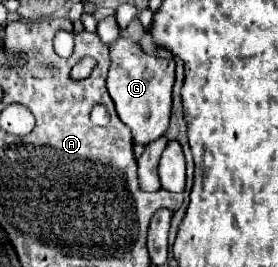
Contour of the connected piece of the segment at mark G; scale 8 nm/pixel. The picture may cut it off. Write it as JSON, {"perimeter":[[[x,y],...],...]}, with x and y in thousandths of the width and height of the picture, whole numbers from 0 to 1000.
{"perimeter":[[[424,142],[396,165],[396,270],[388,270],[388,345],[410,375],[424,442],[468,479],[482,539],[540,539],[568,524],[612,457],[612,404],[619,404],[619,322],[626,322],[626,225],[532,210],[511,195],[504,165]]]}

